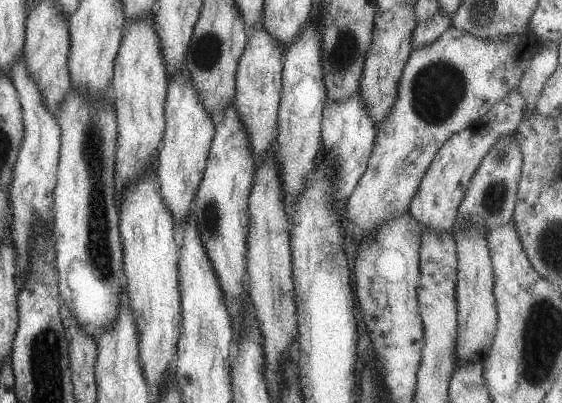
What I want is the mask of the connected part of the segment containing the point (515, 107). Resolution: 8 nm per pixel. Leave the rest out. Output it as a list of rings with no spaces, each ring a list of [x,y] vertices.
[[[517,89],[511,90],[503,100],[499,100],[495,106],[489,108],[489,112],[475,122],[471,122],[467,129],[460,130],[449,138],[437,149],[429,168],[425,171],[413,200],[409,203],[408,212],[421,222],[427,229],[437,232],[450,231],[457,206],[467,190],[469,178],[477,170],[483,156],[503,136],[514,133],[517,126],[523,119],[525,100]]]

